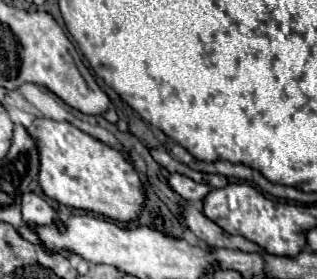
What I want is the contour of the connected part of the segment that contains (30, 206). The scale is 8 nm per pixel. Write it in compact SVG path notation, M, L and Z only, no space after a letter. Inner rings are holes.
M37 193L23 195L21 213L27 223L35 223L35 225L49 225L55 219L53 207L45 199L41 199Z

